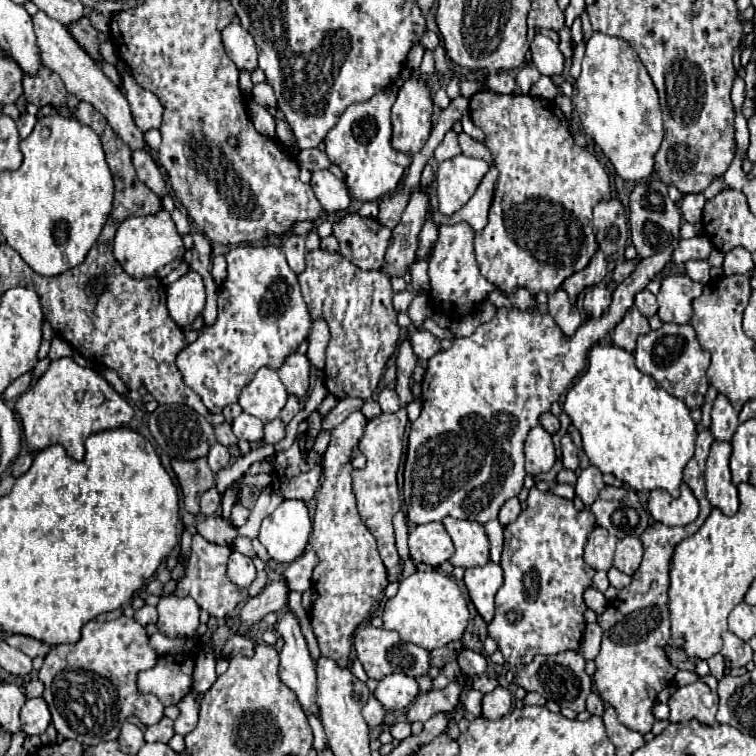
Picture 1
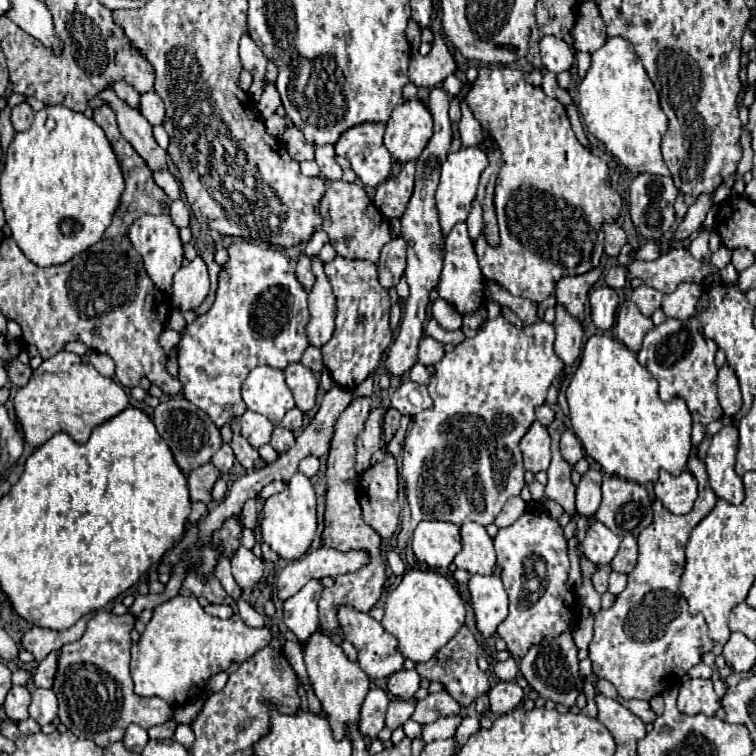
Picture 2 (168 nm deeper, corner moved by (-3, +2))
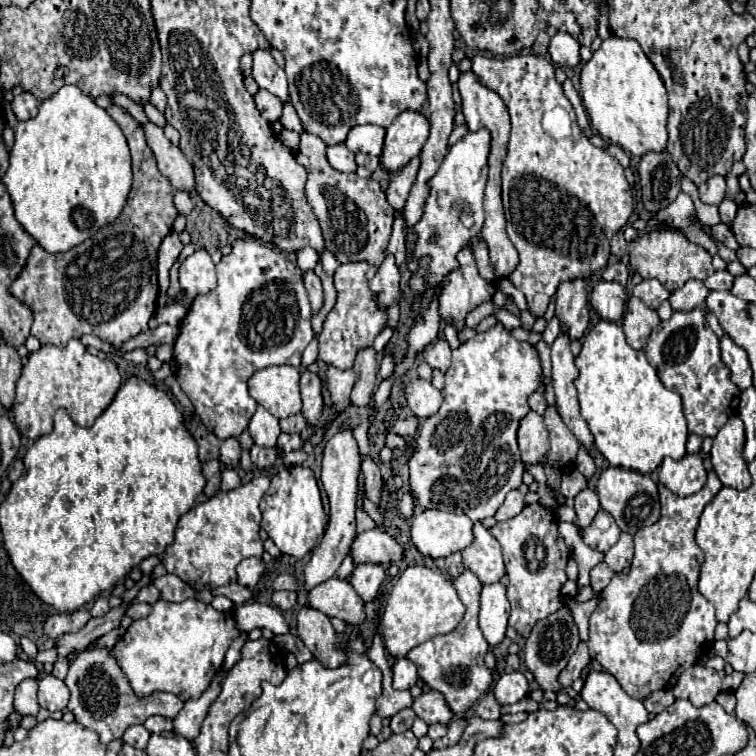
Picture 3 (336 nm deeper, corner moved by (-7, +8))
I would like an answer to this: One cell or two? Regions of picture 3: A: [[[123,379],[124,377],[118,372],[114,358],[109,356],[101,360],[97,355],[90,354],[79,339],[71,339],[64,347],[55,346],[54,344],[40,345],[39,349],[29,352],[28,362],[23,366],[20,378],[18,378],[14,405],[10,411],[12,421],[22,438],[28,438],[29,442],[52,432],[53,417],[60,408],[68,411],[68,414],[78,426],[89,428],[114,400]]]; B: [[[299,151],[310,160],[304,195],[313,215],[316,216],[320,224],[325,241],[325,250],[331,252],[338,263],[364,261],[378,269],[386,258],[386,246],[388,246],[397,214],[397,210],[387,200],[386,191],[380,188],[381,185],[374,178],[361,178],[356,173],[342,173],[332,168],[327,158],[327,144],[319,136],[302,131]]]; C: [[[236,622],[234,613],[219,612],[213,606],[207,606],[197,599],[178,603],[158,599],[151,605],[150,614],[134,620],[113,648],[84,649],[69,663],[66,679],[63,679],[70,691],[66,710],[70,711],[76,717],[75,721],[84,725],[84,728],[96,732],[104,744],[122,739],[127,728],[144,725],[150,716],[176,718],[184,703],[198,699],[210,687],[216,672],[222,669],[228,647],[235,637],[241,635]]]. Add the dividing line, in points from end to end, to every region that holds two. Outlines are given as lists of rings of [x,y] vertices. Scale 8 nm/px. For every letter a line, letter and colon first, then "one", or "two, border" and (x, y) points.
A: one
B: one
C: two, border (110, 649), (109, 653), (139, 697), (153, 691), (166, 691), (184, 702)

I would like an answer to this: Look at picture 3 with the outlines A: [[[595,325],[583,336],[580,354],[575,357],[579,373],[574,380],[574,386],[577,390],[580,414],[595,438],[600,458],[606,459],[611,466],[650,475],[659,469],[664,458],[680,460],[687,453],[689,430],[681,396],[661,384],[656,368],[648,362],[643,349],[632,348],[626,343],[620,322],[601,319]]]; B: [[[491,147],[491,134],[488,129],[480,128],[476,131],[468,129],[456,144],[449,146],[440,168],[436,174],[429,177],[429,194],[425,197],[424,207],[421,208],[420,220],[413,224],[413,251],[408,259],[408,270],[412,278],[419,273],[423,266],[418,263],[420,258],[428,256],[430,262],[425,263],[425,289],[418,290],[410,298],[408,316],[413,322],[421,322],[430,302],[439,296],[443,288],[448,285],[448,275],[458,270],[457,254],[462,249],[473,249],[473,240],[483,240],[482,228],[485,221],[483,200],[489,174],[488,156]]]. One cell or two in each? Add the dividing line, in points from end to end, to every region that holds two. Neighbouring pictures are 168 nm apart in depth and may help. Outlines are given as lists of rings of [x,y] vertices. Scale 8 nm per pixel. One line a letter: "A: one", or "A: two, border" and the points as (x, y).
A: one
B: one

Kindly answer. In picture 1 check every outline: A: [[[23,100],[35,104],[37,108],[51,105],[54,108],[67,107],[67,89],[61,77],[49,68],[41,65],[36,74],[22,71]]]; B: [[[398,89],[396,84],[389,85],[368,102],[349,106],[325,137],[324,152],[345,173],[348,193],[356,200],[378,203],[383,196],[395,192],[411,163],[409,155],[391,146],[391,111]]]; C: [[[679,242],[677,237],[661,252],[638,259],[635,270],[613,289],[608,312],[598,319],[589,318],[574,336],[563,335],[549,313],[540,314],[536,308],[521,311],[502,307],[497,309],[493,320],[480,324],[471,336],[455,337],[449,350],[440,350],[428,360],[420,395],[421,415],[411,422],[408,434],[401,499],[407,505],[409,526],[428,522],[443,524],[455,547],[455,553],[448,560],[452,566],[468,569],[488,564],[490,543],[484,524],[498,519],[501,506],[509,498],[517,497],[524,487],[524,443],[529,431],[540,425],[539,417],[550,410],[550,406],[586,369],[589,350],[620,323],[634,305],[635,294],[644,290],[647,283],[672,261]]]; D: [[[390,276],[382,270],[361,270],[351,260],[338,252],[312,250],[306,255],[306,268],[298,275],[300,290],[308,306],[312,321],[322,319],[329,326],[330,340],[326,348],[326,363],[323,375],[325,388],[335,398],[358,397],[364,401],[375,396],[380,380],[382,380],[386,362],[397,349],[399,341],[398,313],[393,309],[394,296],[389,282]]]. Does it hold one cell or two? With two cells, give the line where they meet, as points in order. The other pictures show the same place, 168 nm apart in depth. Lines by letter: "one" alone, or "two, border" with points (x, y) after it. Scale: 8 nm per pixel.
A: one
B: one
C: two, border (442, 522), (446, 516), (451, 516), (471, 519), (483, 525)
D: one

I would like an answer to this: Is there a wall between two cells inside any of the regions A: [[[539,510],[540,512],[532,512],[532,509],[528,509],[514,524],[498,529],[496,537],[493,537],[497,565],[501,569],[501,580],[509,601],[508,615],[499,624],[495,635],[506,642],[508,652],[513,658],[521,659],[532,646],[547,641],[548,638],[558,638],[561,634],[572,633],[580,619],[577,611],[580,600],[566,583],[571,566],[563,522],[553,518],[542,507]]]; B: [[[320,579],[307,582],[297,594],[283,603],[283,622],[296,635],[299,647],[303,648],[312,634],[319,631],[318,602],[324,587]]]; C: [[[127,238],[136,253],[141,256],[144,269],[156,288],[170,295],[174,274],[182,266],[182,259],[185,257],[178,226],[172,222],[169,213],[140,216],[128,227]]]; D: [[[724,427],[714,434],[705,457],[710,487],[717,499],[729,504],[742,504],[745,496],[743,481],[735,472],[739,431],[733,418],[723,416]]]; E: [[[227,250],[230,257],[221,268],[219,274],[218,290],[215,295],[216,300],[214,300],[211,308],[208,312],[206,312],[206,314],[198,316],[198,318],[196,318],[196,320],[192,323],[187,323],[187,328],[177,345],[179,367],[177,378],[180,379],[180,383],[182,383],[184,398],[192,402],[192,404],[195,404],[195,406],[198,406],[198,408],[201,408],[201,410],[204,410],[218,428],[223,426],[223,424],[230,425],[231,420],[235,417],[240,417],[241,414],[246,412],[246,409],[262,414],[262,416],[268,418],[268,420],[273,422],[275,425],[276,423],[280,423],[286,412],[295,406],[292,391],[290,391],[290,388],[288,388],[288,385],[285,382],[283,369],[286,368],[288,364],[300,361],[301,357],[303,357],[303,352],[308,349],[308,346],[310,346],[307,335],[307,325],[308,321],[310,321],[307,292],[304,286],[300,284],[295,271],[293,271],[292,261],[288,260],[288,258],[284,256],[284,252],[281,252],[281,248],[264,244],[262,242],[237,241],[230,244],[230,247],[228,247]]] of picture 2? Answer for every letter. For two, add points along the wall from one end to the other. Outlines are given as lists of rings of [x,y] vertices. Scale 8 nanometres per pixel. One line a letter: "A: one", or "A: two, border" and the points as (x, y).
A: one
B: one
C: one
D: one
E: two, border (282, 371), (278, 367), (260, 364), (246, 376), (240, 386), (240, 395), (247, 408)

